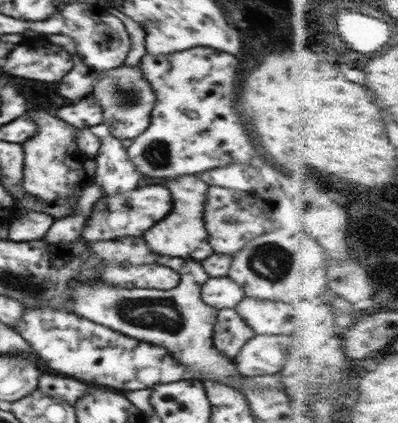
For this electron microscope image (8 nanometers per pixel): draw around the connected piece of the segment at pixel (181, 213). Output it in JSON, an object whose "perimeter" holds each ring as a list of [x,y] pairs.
{"perimeter":[[[183,175],[170,176],[167,180],[167,188],[171,191],[173,198],[173,210],[169,216],[165,216],[161,222],[157,222],[149,232],[143,234],[145,243],[149,245],[149,250],[161,256],[177,256],[177,258],[187,258],[199,262],[214,254],[209,245],[209,236],[205,230],[203,222],[203,206],[205,206],[205,192],[207,184],[201,182],[197,176]]]}

